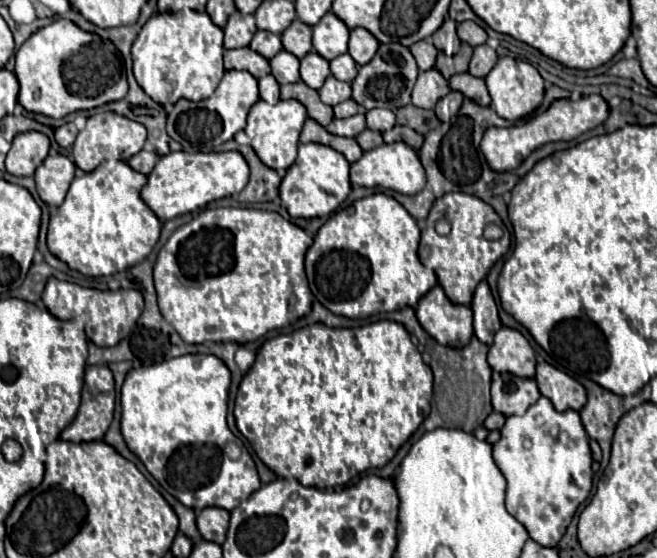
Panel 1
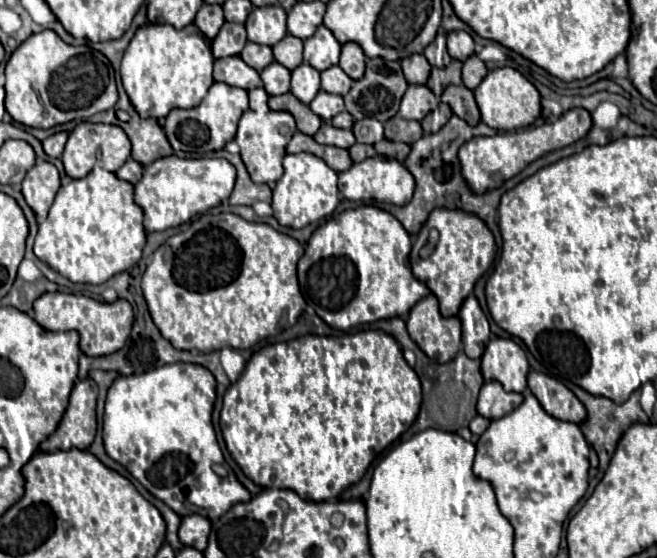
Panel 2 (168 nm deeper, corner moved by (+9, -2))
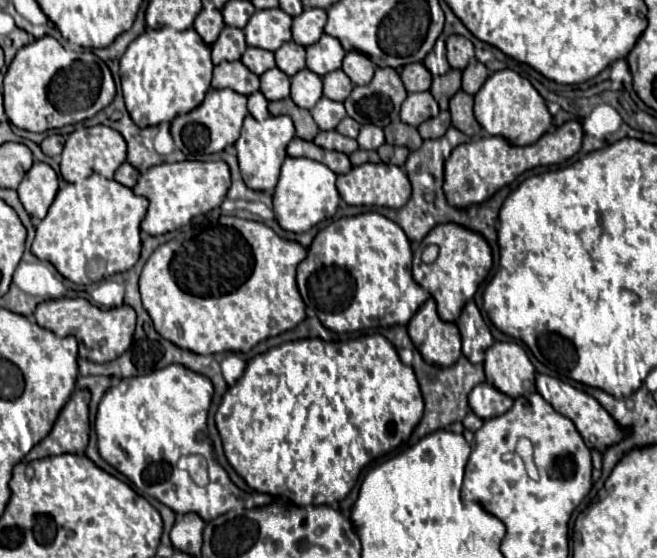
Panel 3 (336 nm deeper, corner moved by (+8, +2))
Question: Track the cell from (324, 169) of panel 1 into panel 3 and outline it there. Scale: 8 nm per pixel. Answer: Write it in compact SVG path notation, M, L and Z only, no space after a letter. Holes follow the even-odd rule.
M285 157L279 183L273 191L273 211L279 225L291 233L303 233L319 221L333 217L341 201L335 187L335 177L337 175L319 161L307 157Z

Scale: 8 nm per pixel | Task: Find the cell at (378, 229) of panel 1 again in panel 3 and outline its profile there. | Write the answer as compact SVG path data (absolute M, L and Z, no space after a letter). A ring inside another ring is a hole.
M367 211L353 217L341 217L317 233L307 257L297 267L297 285L305 305L313 307L319 321L331 331L349 333L369 327L407 325L415 311L429 299L429 293L411 277L411 259L411 243L403 229L381 213Z

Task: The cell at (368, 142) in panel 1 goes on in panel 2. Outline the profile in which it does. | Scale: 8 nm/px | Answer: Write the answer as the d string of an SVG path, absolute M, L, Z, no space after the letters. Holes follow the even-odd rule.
M360 143L352 145L352 147L348 149L348 153L350 153L350 157L352 157L352 161L354 161L354 163L364 161L364 159L368 157L374 157L377 155L375 149L366 149L366 147L364 147L364 145L360 145Z

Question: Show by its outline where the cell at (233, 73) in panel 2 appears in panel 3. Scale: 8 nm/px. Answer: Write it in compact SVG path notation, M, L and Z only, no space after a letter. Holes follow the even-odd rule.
M223 61L213 69L213 87L227 87L241 95L251 95L259 91L259 77L249 71L241 61Z

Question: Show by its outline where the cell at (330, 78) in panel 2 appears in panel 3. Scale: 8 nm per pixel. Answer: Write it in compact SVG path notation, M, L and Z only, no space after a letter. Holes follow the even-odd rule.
M341 69L331 71L323 77L323 95L331 101L345 101L351 95L351 89L353 83Z

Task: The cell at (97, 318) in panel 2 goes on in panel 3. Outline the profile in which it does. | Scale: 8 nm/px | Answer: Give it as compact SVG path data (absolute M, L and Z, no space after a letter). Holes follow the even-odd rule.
M63 297L63 299L49 299L37 305L35 309L37 325L53 331L59 337L73 335L79 341L79 355L95 361L95 363L107 363L125 353L133 343L133 331L135 331L135 311L129 305L121 305L115 309L99 309L91 305L83 297Z

